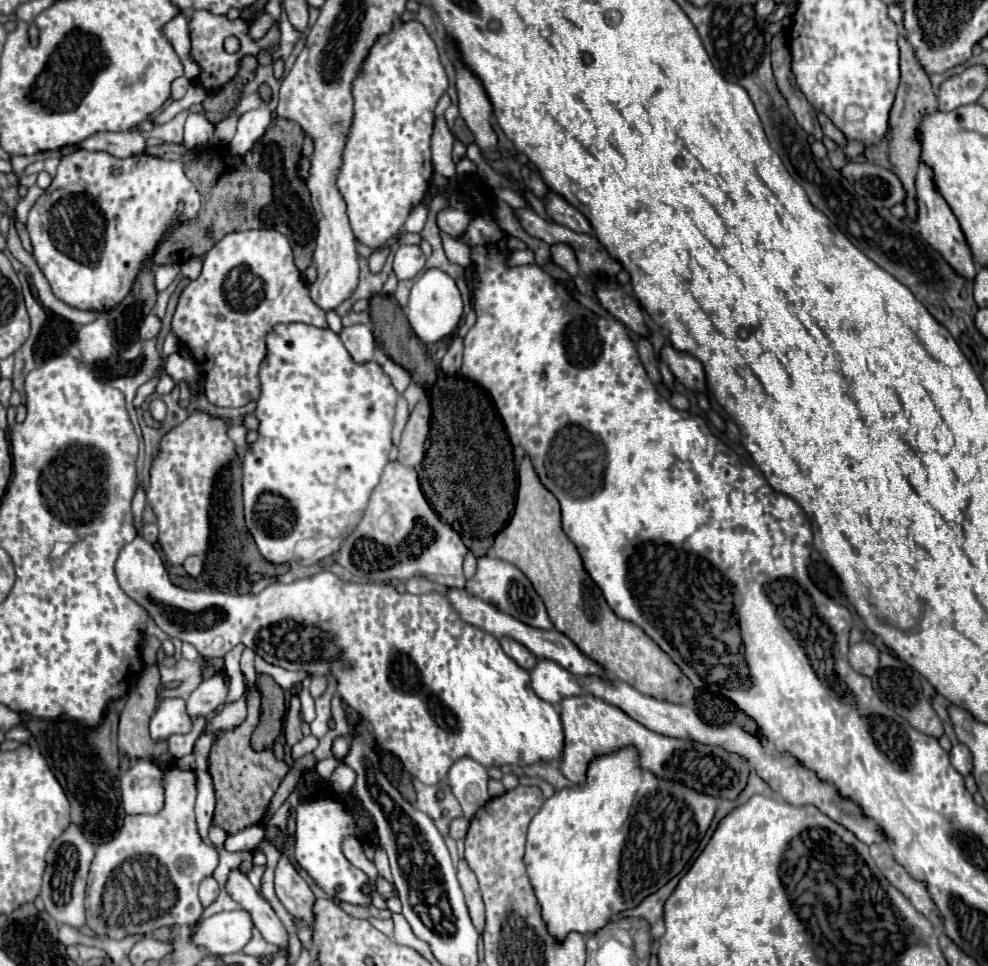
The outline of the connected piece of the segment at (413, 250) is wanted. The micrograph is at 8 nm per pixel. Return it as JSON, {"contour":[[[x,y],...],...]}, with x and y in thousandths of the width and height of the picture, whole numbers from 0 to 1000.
{"contour":[[[405,253],[405,257],[399,263],[399,282],[403,290],[415,290],[429,277],[429,263],[425,255],[413,255]]]}

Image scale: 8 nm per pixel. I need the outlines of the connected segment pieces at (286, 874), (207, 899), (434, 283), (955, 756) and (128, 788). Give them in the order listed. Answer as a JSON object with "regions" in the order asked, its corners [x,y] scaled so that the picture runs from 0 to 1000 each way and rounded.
{"regions":[[[[285,886],[279,896],[279,928],[287,936],[287,940],[304,952],[306,959],[316,957],[316,936],[320,934],[312,913],[306,909],[306,905],[296,896],[296,892]]],[[[211,907],[211,909],[204,911],[204,915],[202,915],[202,934],[204,934],[206,940],[213,938],[219,932],[221,921],[223,921],[223,917],[221,917],[221,913],[215,907]]],[[[441,277],[431,280],[417,296],[415,311],[411,317],[411,327],[419,346],[425,350],[427,356],[439,356],[455,348],[462,342],[464,331],[468,327],[468,306],[460,288],[455,288],[451,282]]],[[[976,770],[964,772],[964,776],[962,776],[962,789],[964,789],[964,793],[974,803],[978,803],[978,801],[984,799],[984,783],[982,783],[982,776]]],[[[140,787],[123,799],[121,816],[128,843],[158,843],[164,836],[166,818],[162,805],[162,795],[152,787]]]]}

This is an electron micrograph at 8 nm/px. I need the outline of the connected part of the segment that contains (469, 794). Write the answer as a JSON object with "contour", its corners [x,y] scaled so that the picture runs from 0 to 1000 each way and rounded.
{"contour":[[[466,785],[457,791],[453,799],[453,814],[457,816],[457,822],[468,832],[470,845],[476,849],[486,834],[490,834],[494,824],[494,799],[488,791],[484,791],[478,785]]]}

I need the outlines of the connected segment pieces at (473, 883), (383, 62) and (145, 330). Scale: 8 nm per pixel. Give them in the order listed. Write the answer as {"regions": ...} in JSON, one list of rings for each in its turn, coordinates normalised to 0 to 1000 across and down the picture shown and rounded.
{"regions":[[[[472,890],[464,892],[464,913],[468,917],[478,957],[488,967],[490,965],[490,934],[488,934],[488,925],[484,919],[484,911],[482,911],[480,903],[474,899]]],[[[401,21],[397,31],[381,39],[372,58],[366,64],[362,79],[356,85],[358,120],[350,137],[346,172],[340,182],[340,193],[350,209],[350,219],[358,244],[374,255],[387,257],[411,230],[413,222],[431,205],[435,184],[439,180],[435,164],[435,141],[439,133],[439,112],[445,99],[453,93],[453,79],[445,66],[439,41],[423,21]]],[[[150,325],[142,337],[142,352],[152,352],[158,350],[162,344],[162,329],[156,325]]]]}

